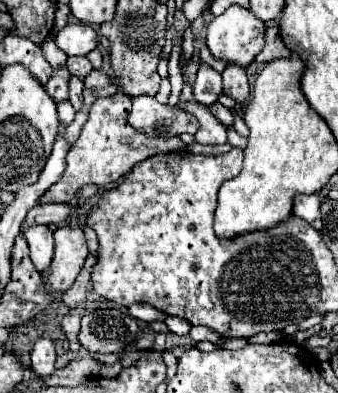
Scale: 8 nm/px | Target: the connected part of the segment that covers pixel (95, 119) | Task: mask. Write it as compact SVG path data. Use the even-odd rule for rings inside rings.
M116 93L106 99L96 99L90 107L90 117L80 133L76 145L68 151L66 171L58 183L54 183L40 199L40 203L68 203L84 185L104 187L108 183L124 177L136 163L158 155L186 149L186 143L180 137L148 137L144 131L136 131L128 123L128 113L132 109L132 101L126 93Z

